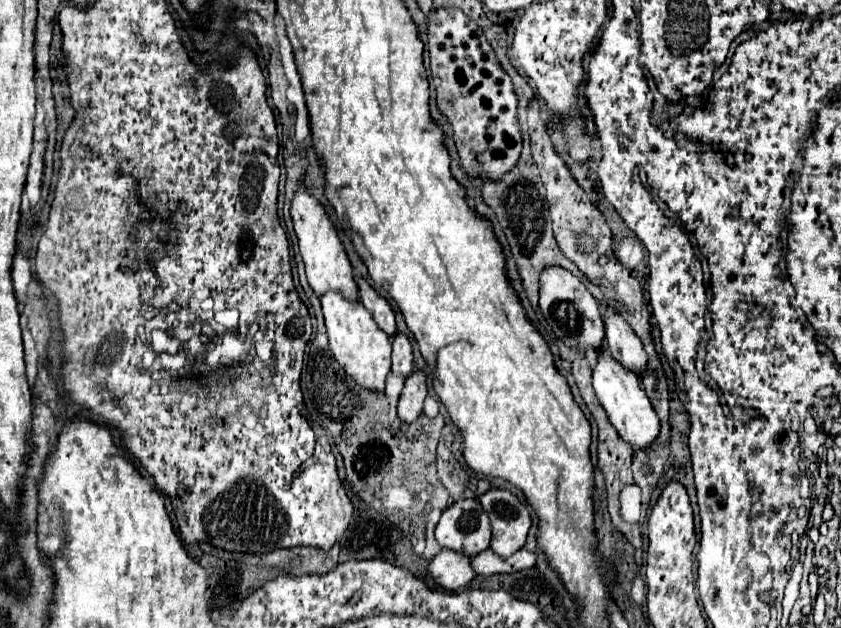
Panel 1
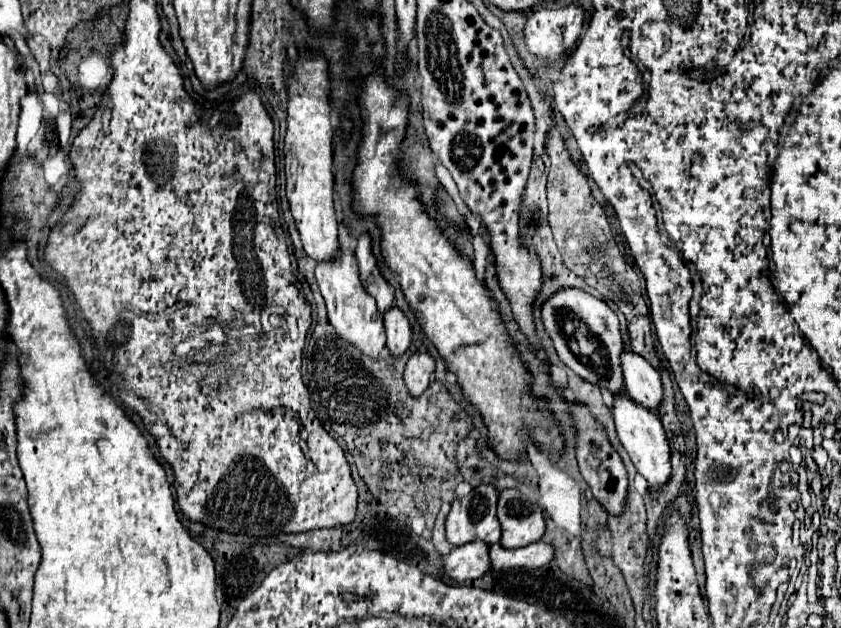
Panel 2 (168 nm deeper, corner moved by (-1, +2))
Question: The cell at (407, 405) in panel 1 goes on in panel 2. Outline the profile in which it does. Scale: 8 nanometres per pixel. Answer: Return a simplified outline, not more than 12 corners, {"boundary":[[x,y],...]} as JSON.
{"boundary":[[413,352],[405,366],[411,396],[421,396],[435,372],[427,352]]}

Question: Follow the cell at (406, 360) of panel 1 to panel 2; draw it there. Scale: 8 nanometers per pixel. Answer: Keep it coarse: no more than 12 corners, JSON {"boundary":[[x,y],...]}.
{"boundary":[[393,304],[385,318],[387,348],[403,356],[411,344],[411,324]]}

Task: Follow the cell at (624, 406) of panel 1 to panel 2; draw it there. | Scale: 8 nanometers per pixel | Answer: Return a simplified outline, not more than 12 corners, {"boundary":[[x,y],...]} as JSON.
{"boundary":[[615,396],[619,440],[649,490],[671,476],[659,416]]}

